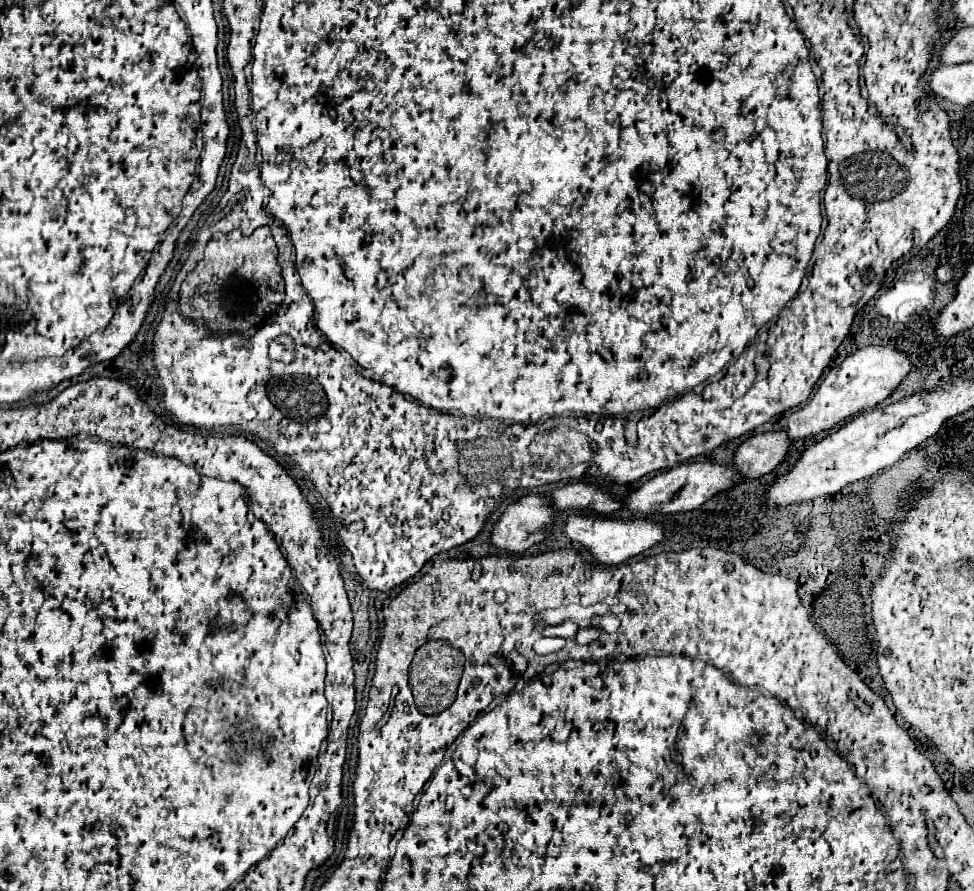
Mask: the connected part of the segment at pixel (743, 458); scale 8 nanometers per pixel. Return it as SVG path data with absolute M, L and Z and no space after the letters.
M786 429L758 433L748 437L734 455L734 465L740 467L740 473L758 479L770 471L774 471L792 449L794 441L788 437Z

